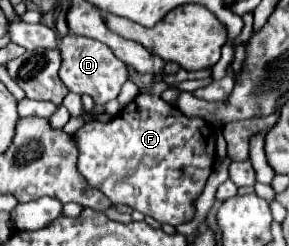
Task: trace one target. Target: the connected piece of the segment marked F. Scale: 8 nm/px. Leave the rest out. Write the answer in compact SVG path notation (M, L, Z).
M137 95L111 123L93 121L75 133L79 149L79 173L87 177L91 187L97 187L113 203L129 205L159 223L181 225L193 219L195 199L201 195L215 161L215 131L197 117L183 115L177 107L165 103L157 95Z

